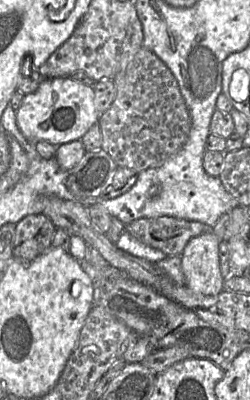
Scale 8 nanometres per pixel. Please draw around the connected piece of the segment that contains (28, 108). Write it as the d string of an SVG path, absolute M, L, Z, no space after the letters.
M71 77L43 78L33 93L24 94L16 112L16 123L27 140L46 141L55 146L80 140L98 123L100 113L94 105L94 90Z

